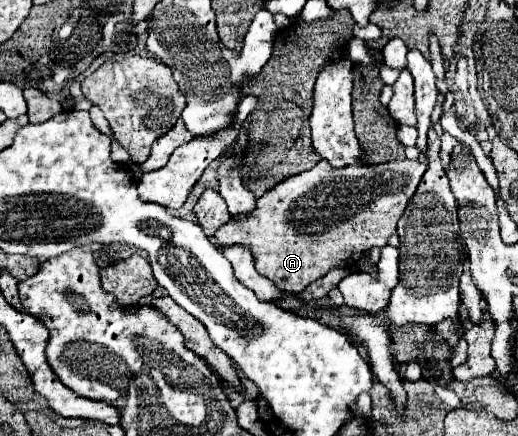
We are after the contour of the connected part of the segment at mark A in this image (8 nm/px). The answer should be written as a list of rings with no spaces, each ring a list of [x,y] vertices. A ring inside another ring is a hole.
[[[321,160],[307,172],[291,176],[265,192],[257,200],[257,208],[247,216],[235,216],[215,232],[219,246],[243,244],[249,246],[257,272],[269,278],[281,292],[303,292],[313,280],[325,276],[331,268],[351,268],[369,248],[383,248],[387,238],[395,232],[397,220],[403,214],[407,202],[417,190],[421,176],[427,170],[427,160],[395,160],[385,164],[353,164],[345,168],[331,168],[327,160]]]

